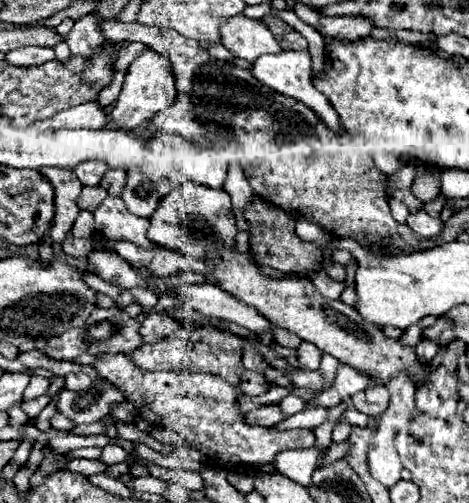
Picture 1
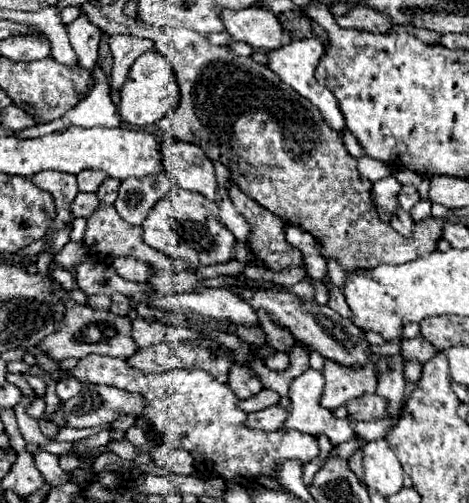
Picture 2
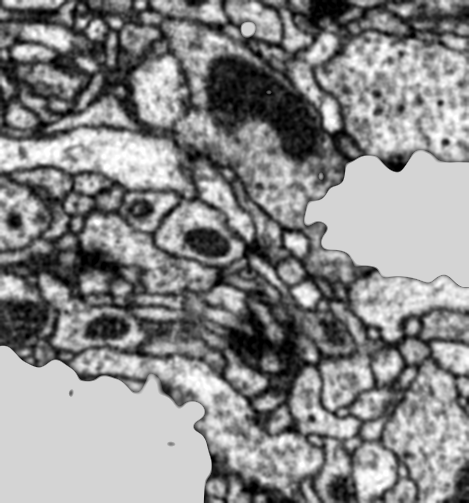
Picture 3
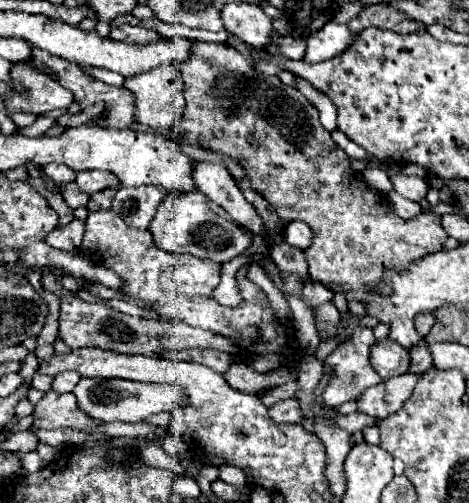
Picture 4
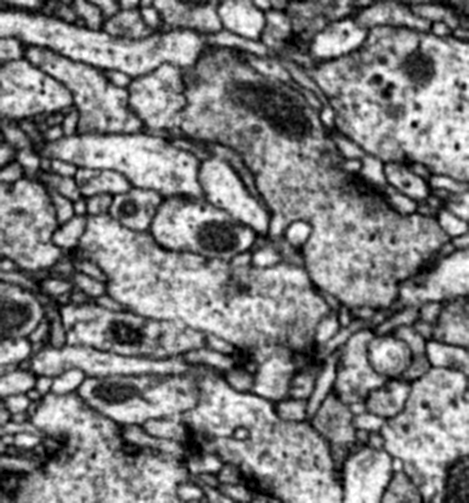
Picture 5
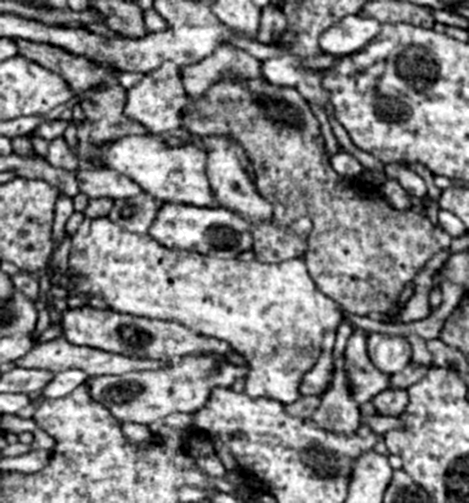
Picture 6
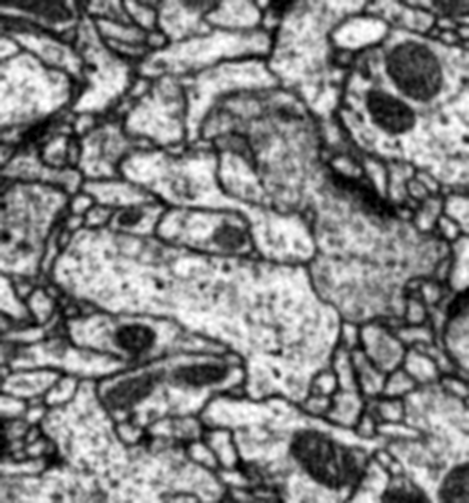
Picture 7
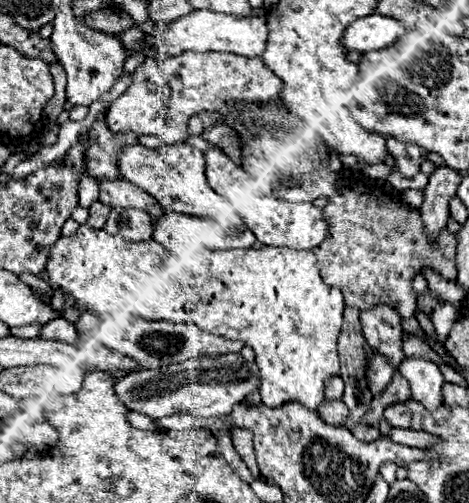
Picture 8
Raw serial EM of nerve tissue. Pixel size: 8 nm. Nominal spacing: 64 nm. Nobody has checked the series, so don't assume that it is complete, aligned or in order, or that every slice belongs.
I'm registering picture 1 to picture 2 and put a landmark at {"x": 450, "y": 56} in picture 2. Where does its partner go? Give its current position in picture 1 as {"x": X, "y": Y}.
{"x": 442, "y": 54}

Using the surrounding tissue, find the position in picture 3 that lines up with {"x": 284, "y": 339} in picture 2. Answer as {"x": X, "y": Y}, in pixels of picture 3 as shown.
{"x": 281, "y": 340}

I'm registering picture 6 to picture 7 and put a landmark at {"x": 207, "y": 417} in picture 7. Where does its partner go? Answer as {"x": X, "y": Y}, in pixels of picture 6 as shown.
{"x": 210, "y": 415}

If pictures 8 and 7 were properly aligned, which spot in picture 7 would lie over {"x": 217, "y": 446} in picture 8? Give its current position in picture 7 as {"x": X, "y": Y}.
{"x": 192, "y": 446}

